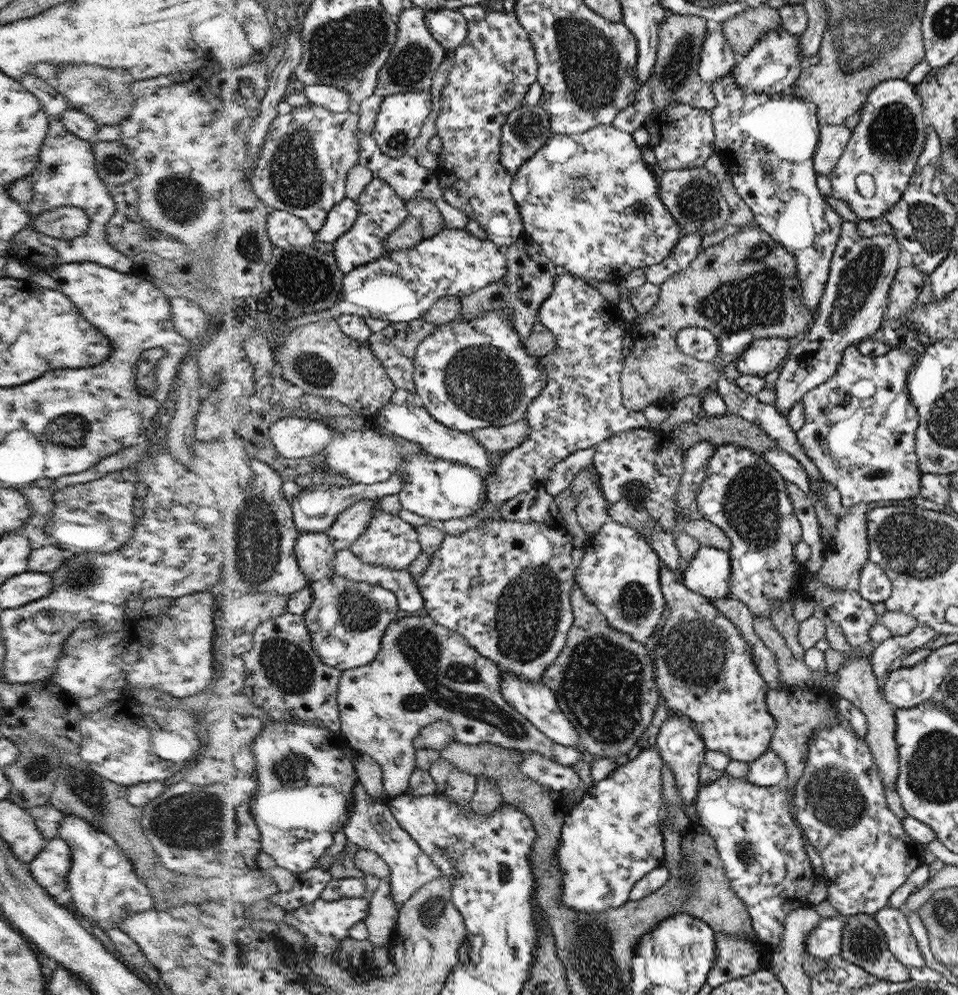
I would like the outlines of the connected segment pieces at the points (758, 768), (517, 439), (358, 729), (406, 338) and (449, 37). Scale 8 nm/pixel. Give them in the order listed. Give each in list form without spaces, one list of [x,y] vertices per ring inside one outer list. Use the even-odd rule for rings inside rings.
[[[771,750],[748,765],[748,772],[743,777],[750,784],[764,787],[775,786],[788,777],[784,761]]]
[[[527,418],[506,426],[489,426],[473,430],[471,435],[489,452],[516,448],[527,439],[529,424]]]
[[[432,615],[426,616],[409,616],[401,619],[396,619],[392,622],[391,627],[387,630],[387,634],[383,640],[383,647],[378,655],[378,658],[367,664],[366,666],[360,666],[358,668],[351,668],[350,670],[344,671],[343,679],[341,680],[340,694],[339,694],[340,708],[341,708],[341,719],[343,720],[343,732],[346,741],[365,755],[377,760],[383,768],[384,772],[384,783],[386,784],[386,791],[388,797],[399,797],[400,795],[410,793],[410,784],[412,776],[418,770],[419,759],[418,759],[418,748],[414,746],[413,740],[418,739],[424,728],[436,724],[436,722],[452,722],[452,726],[458,731],[457,740],[460,743],[476,745],[479,743],[491,743],[500,746],[505,749],[514,750],[522,753],[538,753],[549,760],[553,760],[556,764],[571,766],[576,761],[582,761],[583,754],[576,748],[568,747],[566,745],[559,744],[556,741],[552,741],[550,737],[547,737],[540,729],[535,728],[526,717],[518,713],[506,700],[503,699],[502,693],[502,680],[501,671],[499,667],[494,664],[488,657],[481,655],[480,652],[473,648],[473,644],[460,633],[455,630],[440,624]]]
[[[426,319],[413,320],[412,322],[391,323],[384,330],[372,335],[369,344],[372,350],[382,359],[386,365],[387,372],[390,374],[395,384],[400,389],[410,389],[417,394],[416,368],[417,354],[420,345],[435,332],[439,331],[441,325],[428,322]]]
[[[441,8],[427,12],[428,28],[447,49],[455,50],[468,41],[471,26],[459,9]]]

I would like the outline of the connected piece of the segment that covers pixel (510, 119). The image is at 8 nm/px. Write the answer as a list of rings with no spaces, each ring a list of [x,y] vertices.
[[[539,104],[517,108],[507,116],[502,132],[502,163],[512,175],[554,134],[551,117]]]

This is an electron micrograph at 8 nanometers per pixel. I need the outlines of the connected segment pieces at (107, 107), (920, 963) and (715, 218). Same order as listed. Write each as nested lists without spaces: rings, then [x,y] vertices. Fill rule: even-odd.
[[[64,64],[58,67],[58,91],[67,97],[68,104],[91,116],[99,126],[118,125],[135,107],[131,88],[136,81],[126,70],[107,70],[98,65]]]
[[[886,906],[875,913],[876,920],[887,934],[888,944],[895,956],[907,966],[924,968],[925,960],[911,933],[909,922],[902,909]]]
[[[705,166],[664,171],[660,175],[660,196],[682,229],[682,237],[690,233],[708,236],[729,224],[731,207],[722,193],[719,180]]]

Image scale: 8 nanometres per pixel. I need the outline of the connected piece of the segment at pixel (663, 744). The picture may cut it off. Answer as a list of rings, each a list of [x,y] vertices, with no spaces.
[[[669,715],[662,724],[662,728],[660,728],[656,746],[660,750],[660,758],[664,759],[664,764],[670,767],[674,778],[676,778],[676,788],[678,788],[678,792],[680,792],[685,802],[683,807],[696,802],[700,784],[700,765],[707,755],[707,744],[704,744],[700,731],[692,726],[688,716],[675,717]]]

